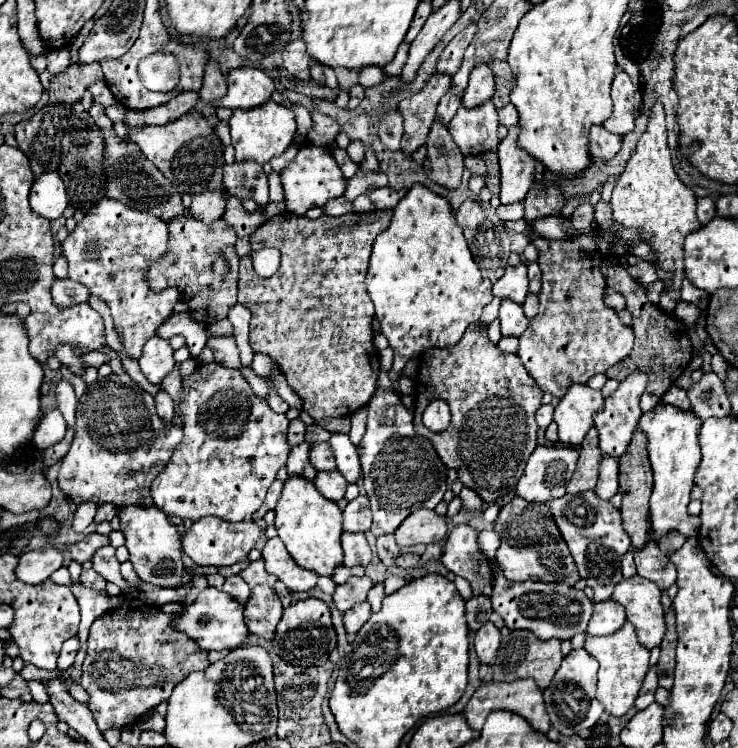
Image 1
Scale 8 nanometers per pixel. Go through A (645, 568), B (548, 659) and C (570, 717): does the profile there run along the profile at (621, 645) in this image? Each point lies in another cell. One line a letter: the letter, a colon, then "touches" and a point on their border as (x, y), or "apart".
A: apart
B: apart
C: touches (596, 679)

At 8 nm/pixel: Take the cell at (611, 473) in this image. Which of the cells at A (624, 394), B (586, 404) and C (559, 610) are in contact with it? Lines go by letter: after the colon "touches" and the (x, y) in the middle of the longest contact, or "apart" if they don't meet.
A: touches (610, 456)
B: apart
C: apart

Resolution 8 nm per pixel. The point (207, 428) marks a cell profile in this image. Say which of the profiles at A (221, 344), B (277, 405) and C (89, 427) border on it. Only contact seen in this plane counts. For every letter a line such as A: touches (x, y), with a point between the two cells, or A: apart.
A: touches (225, 366)
B: touches (273, 409)
C: touches (164, 465)

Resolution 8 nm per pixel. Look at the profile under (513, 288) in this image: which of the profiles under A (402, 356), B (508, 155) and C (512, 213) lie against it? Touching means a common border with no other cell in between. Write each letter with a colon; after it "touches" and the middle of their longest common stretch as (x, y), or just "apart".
A: touches (491, 290)
B: apart
C: apart

